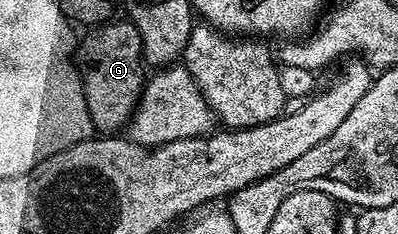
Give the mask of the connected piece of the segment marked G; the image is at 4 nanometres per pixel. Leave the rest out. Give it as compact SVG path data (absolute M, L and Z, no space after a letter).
M112 21L90 28L82 36L77 47L77 66L83 82L85 101L89 105L89 117L95 131L99 133L119 133L131 122L145 82L143 42L141 33L130 21Z

